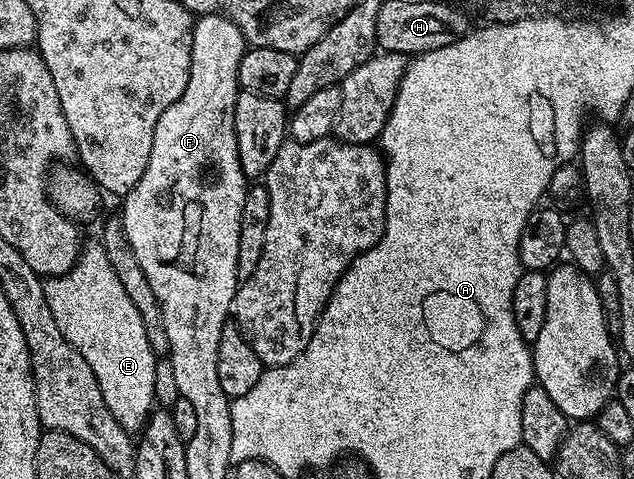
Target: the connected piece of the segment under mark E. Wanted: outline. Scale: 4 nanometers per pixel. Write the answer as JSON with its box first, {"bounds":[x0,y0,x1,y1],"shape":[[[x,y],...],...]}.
{"bounds":[44,243,159,433],"shape":[[[86,243],[71,271],[62,276],[48,277],[44,285],[47,306],[59,325],[59,331],[71,346],[75,346],[75,350],[79,350],[79,354],[83,354],[83,358],[87,358],[87,366],[91,366],[91,374],[95,374],[95,382],[99,382],[103,402],[107,402],[107,410],[111,410],[115,422],[119,422],[125,432],[140,433],[155,408],[155,366],[159,356],[153,350],[150,329],[146,328],[139,310],[135,310],[135,302],[131,302],[119,282],[103,244]]]}

